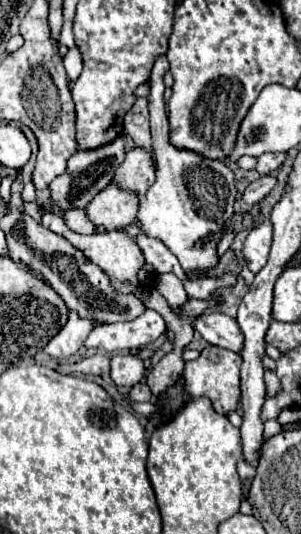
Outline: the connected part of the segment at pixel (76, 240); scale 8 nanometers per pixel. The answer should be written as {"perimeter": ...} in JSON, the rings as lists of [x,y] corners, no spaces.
{"perimeter":[[[45,211],[43,213],[43,221],[41,221],[47,229],[63,235],[67,241],[71,241],[75,247],[79,247],[95,265],[99,265],[107,277],[111,279],[113,287],[119,287],[119,291],[133,291],[135,285],[140,284],[138,280],[138,272],[141,269],[145,260],[140,256],[140,251],[137,251],[137,243],[133,237],[129,237],[122,231],[112,231],[108,233],[95,233],[95,235],[79,235],[79,233],[73,233],[65,227],[65,221],[63,217],[51,213],[51,211]]]}

